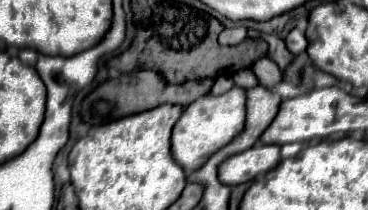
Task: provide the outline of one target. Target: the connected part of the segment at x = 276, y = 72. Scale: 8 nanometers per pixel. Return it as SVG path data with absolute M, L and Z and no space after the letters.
M270 58L258 60L258 62L254 64L254 70L252 70L252 72L256 74L258 84L262 84L262 86L266 86L266 88L270 88L270 86L274 86L274 84L278 84L278 82L282 80L280 68L278 68Z

